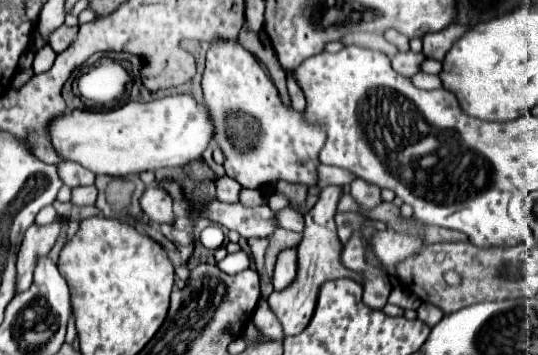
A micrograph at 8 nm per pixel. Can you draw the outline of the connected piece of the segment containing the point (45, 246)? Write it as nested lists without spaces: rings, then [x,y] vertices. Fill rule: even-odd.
[[[55,220],[45,226],[33,224],[27,228],[17,256],[17,292],[23,292],[31,286],[35,260],[39,260],[39,256],[49,254],[61,230],[63,230],[61,220]]]

